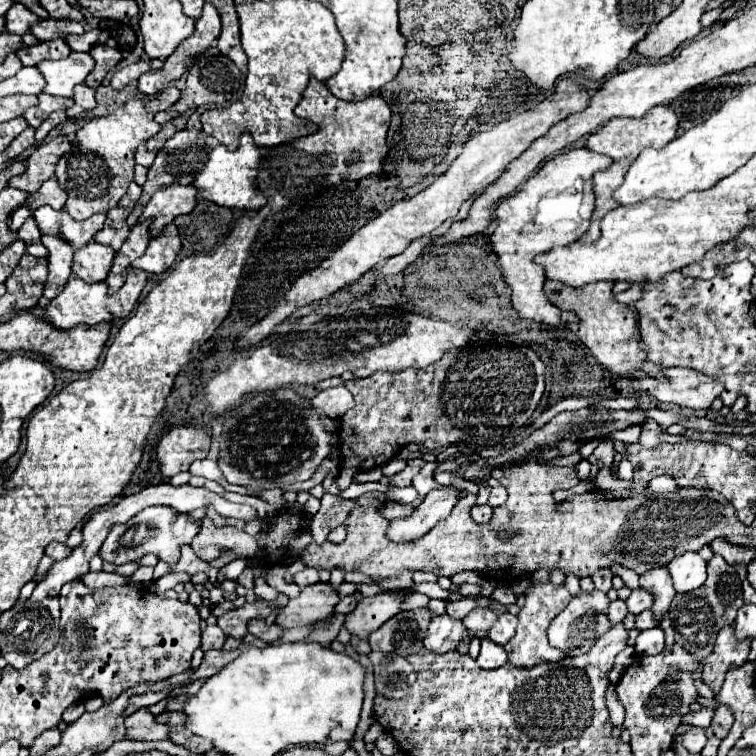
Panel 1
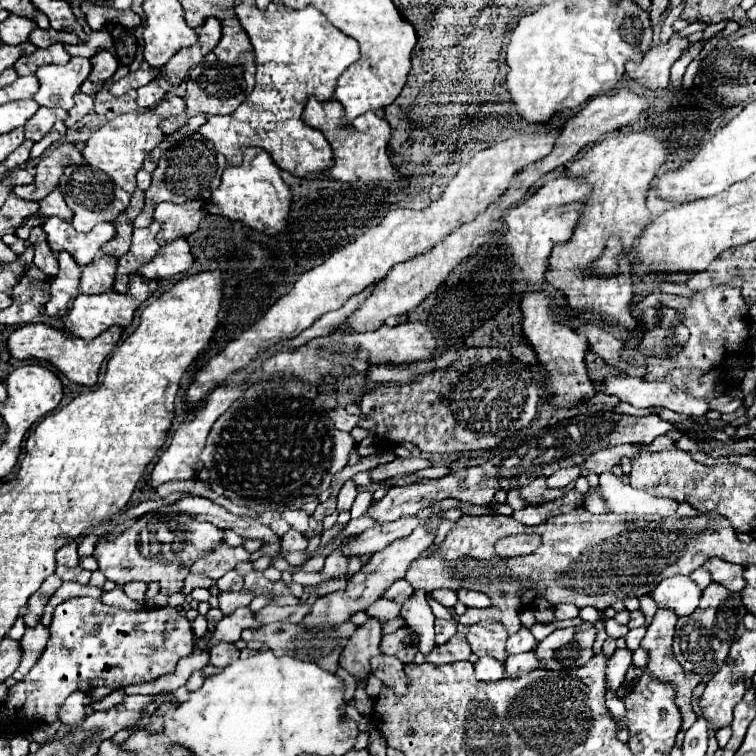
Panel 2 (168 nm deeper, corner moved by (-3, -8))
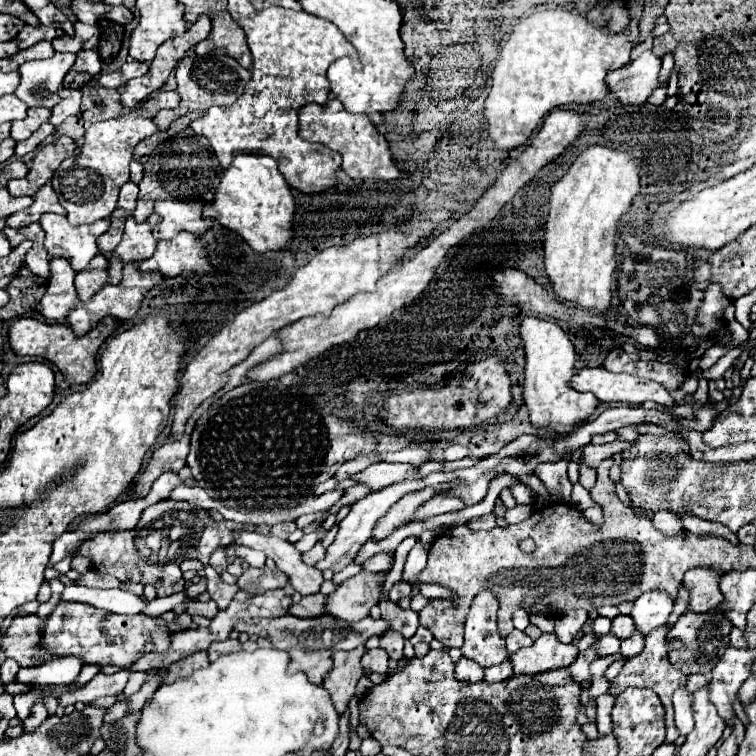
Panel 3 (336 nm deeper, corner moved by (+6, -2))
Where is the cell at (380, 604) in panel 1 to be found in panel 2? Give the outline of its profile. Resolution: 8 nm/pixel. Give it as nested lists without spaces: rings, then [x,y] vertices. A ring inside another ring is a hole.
[[[368,618],[366,624],[358,626],[354,636],[348,640],[340,656],[340,666],[350,672],[356,682],[362,682],[370,676],[370,658],[380,654],[382,624],[376,618]]]

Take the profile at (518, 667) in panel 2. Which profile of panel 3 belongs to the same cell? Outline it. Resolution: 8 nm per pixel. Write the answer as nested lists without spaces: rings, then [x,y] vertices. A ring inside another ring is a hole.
[[[505,660],[503,664],[495,664],[495,666],[491,666],[491,668],[485,670],[485,682],[489,682],[489,684],[505,680],[509,676],[513,676],[513,672],[511,672],[511,660]]]

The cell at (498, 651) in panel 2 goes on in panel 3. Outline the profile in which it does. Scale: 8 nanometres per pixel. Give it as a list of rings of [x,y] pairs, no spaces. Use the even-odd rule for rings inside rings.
[[[483,590],[472,601],[465,622],[465,644],[461,646],[463,656],[475,660],[483,668],[509,658],[505,640],[497,630],[497,608],[497,598],[489,590]]]

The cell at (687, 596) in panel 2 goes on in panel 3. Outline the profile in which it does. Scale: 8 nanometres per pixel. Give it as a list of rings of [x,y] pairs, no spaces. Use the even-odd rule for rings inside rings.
[[[651,590],[635,600],[631,616],[635,620],[635,628],[639,628],[643,634],[649,634],[651,628],[665,624],[671,612],[673,612],[671,596],[667,596],[667,592]]]

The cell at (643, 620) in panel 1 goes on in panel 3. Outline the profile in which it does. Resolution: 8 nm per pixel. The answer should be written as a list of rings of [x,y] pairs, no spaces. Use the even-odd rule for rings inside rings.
[[[611,634],[599,636],[597,642],[595,642],[595,646],[599,648],[599,656],[617,654],[617,652],[619,652],[619,644],[621,644],[621,640],[615,640],[615,636],[611,636]]]

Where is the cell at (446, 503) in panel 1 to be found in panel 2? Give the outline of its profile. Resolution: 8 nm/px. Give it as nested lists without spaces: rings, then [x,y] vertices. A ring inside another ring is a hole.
[[[436,514],[434,518],[428,520],[428,526],[432,528],[432,532],[426,530],[426,526],[418,526],[414,530],[412,536],[408,538],[400,538],[396,542],[392,542],[390,546],[386,546],[380,554],[372,554],[372,558],[362,566],[362,570],[358,574],[354,574],[350,580],[348,580],[348,586],[340,592],[332,592],[332,594],[326,594],[322,598],[318,598],[312,606],[312,612],[304,618],[302,624],[306,626],[312,626],[312,628],[322,628],[322,626],[334,626],[334,624],[342,624],[342,622],[348,622],[356,612],[366,612],[368,606],[372,602],[376,602],[378,598],[384,596],[384,592],[400,578],[406,576],[406,570],[410,566],[412,560],[416,560],[420,556],[422,550],[426,550],[432,540],[434,540],[434,534],[438,530],[442,522],[442,514]]]

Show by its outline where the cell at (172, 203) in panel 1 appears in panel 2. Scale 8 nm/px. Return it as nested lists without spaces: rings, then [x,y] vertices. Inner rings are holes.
[[[198,200],[184,204],[162,202],[160,206],[156,206],[154,212],[154,220],[162,224],[162,230],[156,234],[158,244],[164,246],[168,242],[174,242],[176,238],[190,236],[192,232],[198,230],[202,218],[204,218],[204,210]]]

